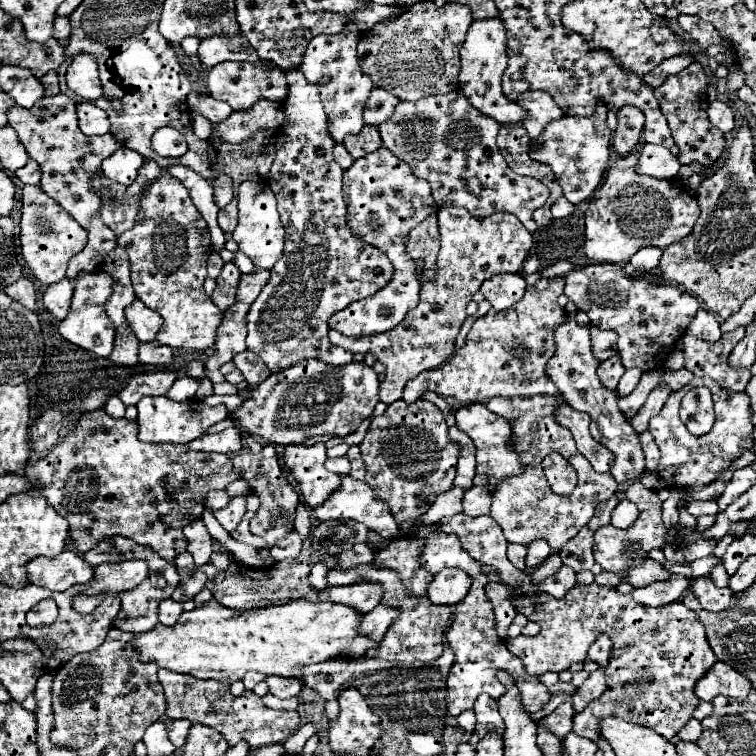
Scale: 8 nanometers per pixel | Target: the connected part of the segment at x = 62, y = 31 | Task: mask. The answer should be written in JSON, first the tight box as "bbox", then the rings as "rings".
{"bbox":[53,17,71,41],"rings":[[[55,17],[55,25],[53,25],[53,37],[57,41],[65,41],[71,33],[71,27],[69,27],[69,19],[67,17]]]}

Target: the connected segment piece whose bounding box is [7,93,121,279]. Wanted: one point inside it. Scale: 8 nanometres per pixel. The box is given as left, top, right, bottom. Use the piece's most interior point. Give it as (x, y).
(68, 159)

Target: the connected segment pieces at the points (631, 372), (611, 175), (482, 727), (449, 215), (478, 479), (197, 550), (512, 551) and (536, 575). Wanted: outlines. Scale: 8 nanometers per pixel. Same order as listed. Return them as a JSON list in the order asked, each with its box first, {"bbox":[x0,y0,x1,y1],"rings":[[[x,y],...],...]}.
[{"bbox":[617,369,641,397],"rings":[[[627,369],[627,371],[625,371],[625,375],[621,377],[619,385],[617,385],[617,393],[619,393],[619,397],[629,395],[629,393],[637,387],[639,379],[641,379],[641,373],[639,373],[637,369]]]},{"bbox":[583,153,699,263],"rings":[[[631,153],[627,157],[617,159],[607,175],[603,185],[593,193],[593,199],[585,211],[585,245],[583,253],[595,263],[629,263],[629,259],[643,247],[659,247],[667,249],[671,243],[687,237],[699,217],[699,205],[695,195],[685,189],[679,181],[657,181],[653,177],[645,177],[637,173],[639,153]]]},{"bbox":[473,693,503,737],"rings":[[[487,693],[479,695],[477,701],[475,701],[475,707],[473,707],[475,715],[477,715],[477,727],[475,727],[475,733],[479,737],[485,737],[489,731],[495,731],[495,733],[503,733],[503,719],[499,715],[499,709],[497,709],[497,701],[493,697],[489,697]]]},{"bbox":[329,207,533,405],"rings":[[[463,207],[439,209],[441,249],[437,255],[437,277],[421,285],[421,299],[411,313],[387,333],[351,339],[339,331],[329,331],[333,345],[353,353],[375,353],[387,367],[385,381],[379,387],[379,399],[387,405],[403,397],[403,385],[425,369],[437,369],[455,353],[455,337],[467,317],[465,307],[479,291],[481,283],[497,273],[519,273],[529,255],[533,237],[511,213],[495,213],[485,219],[475,219]]]},{"bbox":[455,403,523,491],"rings":[[[479,403],[479,405],[459,407],[455,413],[455,419],[457,419],[457,427],[473,439],[475,449],[477,449],[477,475],[473,479],[475,485],[481,485],[481,487],[487,487],[493,491],[501,483],[501,479],[523,473],[523,465],[519,463],[519,455],[515,453],[515,447],[509,443],[513,437],[511,427],[503,417],[491,413],[483,403]]]},{"bbox":[183,519,213,567],"rings":[[[197,519],[197,521],[189,523],[189,525],[183,529],[183,533],[185,533],[187,541],[189,541],[187,551],[193,555],[195,565],[201,567],[201,565],[209,563],[209,555],[213,553],[213,539],[211,539],[211,535],[207,533],[203,521]]]},{"bbox":[507,543,527,569],"rings":[[[509,543],[509,547],[507,547],[509,561],[511,561],[511,563],[515,563],[519,569],[525,569],[525,553],[527,553],[527,547],[523,547],[523,545]]]},{"bbox":[533,553,563,581],"rings":[[[553,553],[553,555],[549,555],[549,559],[541,565],[541,567],[537,567],[535,571],[533,571],[533,579],[535,581],[543,581],[543,577],[549,577],[551,573],[555,573],[559,567],[561,567],[563,563],[561,563],[561,557],[557,555],[557,553]]]}]

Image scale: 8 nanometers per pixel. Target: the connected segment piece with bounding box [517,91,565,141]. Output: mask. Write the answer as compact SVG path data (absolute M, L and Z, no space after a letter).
M527 91L523 95L519 95L517 103L525 109L527 117L523 121L523 127L527 129L531 141L535 141L539 137L539 133L545 129L545 125L549 121L555 121L559 117L563 117L565 113L555 105L553 97L549 93L543 91Z

